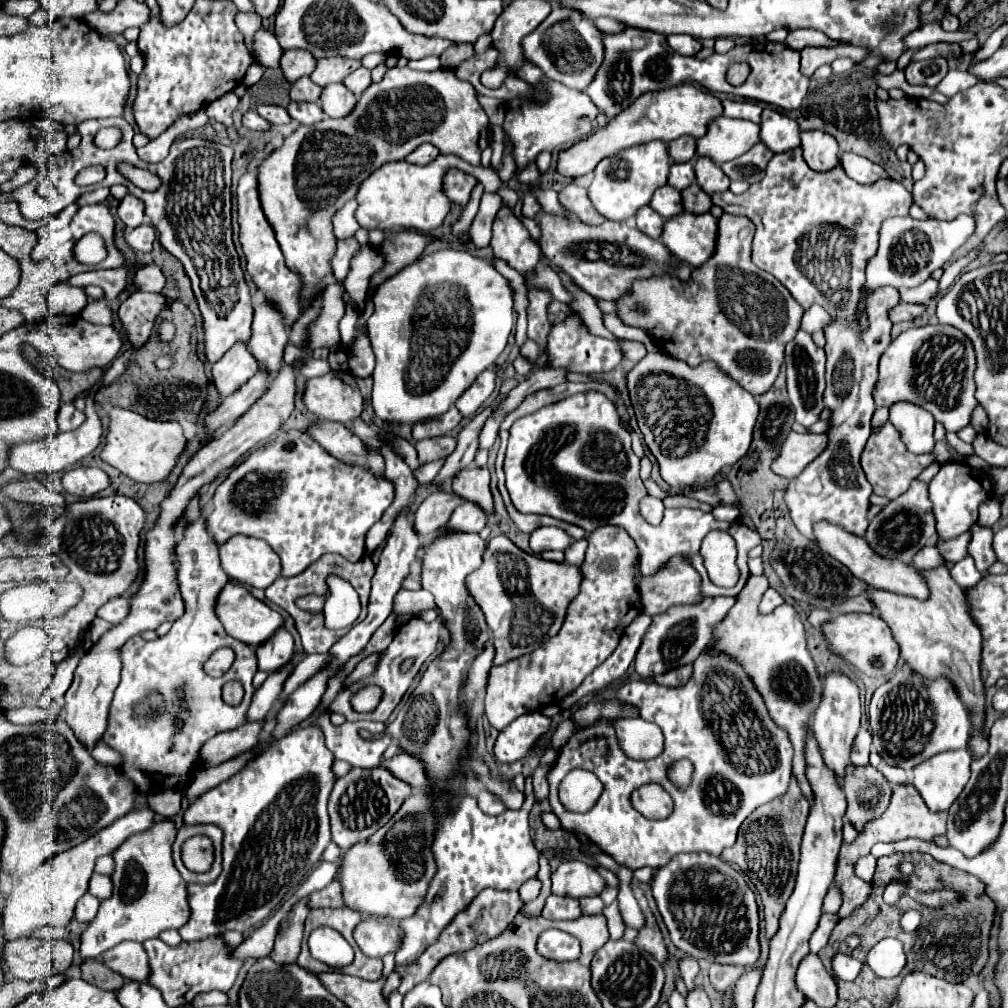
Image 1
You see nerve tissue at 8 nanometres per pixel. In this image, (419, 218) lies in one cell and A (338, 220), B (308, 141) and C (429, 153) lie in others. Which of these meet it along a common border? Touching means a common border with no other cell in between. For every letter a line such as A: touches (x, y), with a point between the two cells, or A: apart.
A: touches (354, 212)
B: touches (373, 171)
C: touches (423, 164)

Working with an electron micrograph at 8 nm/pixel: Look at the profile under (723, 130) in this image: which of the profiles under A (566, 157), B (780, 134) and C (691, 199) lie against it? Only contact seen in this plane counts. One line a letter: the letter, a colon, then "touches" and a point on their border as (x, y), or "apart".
A: touches (707, 126)
B: touches (758, 133)
C: apart

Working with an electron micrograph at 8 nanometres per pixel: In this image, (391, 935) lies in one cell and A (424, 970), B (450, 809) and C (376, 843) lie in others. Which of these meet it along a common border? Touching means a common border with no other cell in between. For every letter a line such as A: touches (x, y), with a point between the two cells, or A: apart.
A: apart
B: touches (402, 936)
C: touches (382, 917)

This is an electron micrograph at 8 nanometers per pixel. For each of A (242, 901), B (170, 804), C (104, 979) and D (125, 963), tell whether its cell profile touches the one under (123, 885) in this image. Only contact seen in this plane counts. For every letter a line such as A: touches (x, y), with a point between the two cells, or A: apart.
A: touches (189, 907)
B: touches (165, 817)
C: touches (90, 957)
D: touches (118, 944)

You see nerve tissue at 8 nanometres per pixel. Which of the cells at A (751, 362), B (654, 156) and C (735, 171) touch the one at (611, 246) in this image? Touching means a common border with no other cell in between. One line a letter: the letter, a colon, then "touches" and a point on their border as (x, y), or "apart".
A: touches (641, 278)
B: touches (616, 220)
C: apart

